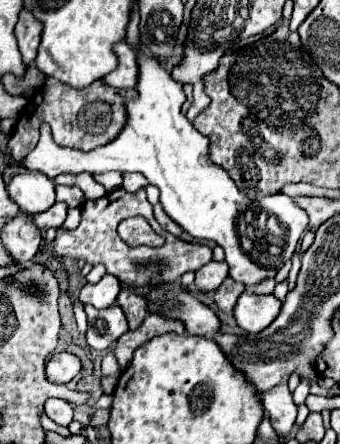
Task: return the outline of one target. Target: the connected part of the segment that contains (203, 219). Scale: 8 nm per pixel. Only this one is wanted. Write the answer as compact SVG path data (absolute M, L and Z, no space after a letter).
M145 48L137 50L137 64L139 64L139 76L137 76L137 86L135 86L137 96L125 102L127 122L115 140L91 152L83 152L77 148L65 148L65 146L55 144L51 138L49 126L43 124L41 140L37 148L31 154L27 154L19 162L19 166L41 172L47 178L55 178L63 172L65 174L81 174L81 172L97 174L97 172L109 172L109 170L139 172L149 180L149 184L161 190L161 206L175 224L179 224L193 238L213 240L225 250L225 262L229 264L229 276L235 282L243 284L245 288L255 288L259 282L267 278L275 278L279 268L293 256L293 250L309 224L305 210L295 206L295 202L285 194L273 194L261 200L249 200L247 196L243 196L233 184L233 180L229 180L229 174L225 174L223 168L213 166L213 162L209 160L209 138L197 132L193 124L181 114L181 104L185 102L183 84L173 80L173 76L161 66L161 62Z

